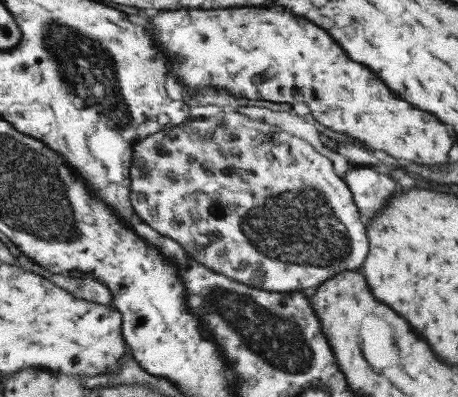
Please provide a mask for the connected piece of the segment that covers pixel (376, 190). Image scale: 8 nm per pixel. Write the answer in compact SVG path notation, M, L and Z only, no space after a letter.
M349 166L344 178L364 218L365 214L377 216L377 212L383 210L387 202L385 198L391 198L397 190L397 182L393 180L393 176L381 174L373 168Z

